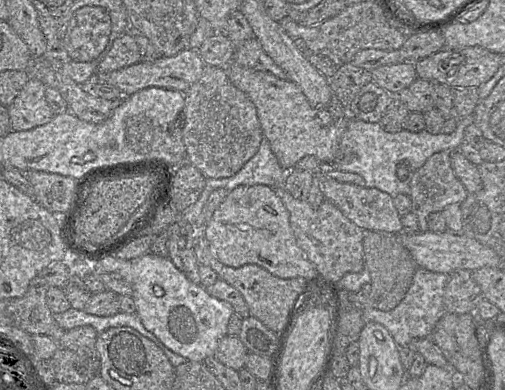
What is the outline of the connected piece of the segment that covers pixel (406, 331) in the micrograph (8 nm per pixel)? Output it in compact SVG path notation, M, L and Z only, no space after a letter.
M417 267L411 285L400 304L390 311L365 308L361 311L364 322L382 324L399 347L411 345L413 341L421 338L430 337L436 323L445 313L443 297L449 276L450 274L436 273Z

